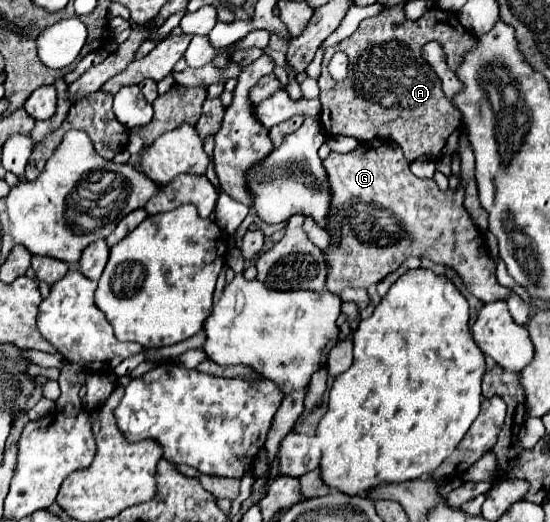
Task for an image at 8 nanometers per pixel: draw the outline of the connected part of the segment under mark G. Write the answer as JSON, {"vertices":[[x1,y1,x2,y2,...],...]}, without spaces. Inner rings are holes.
{"vertices":[[463,132,459,139,459,154,462,176,459,187,455,191,451,189,441,191,433,183,433,179,417,179,411,173,409,161,405,159,401,147,395,141,373,139,373,141,359,143,357,149,349,153,329,153,329,157,323,161,329,179,329,189,331,189,327,231,335,229,341,233,339,241,333,241,333,235,329,233,331,239,329,239,329,247,325,249,327,269,329,269,327,289,331,293,339,295,347,287,367,289,371,284,379,283,387,273,395,271,405,257,419,255,419,257,429,257,433,263,443,263,447,267,453,267,461,275,467,289,483,303,507,297,507,289,501,287,495,279,495,261,489,257,489,251,485,247,485,237,469,219,469,213,465,211,463,205,465,187,470,180,474,180,475,169,475,157,466,132]]}

